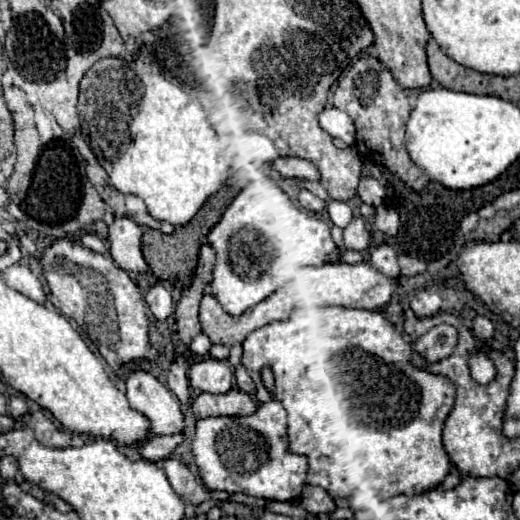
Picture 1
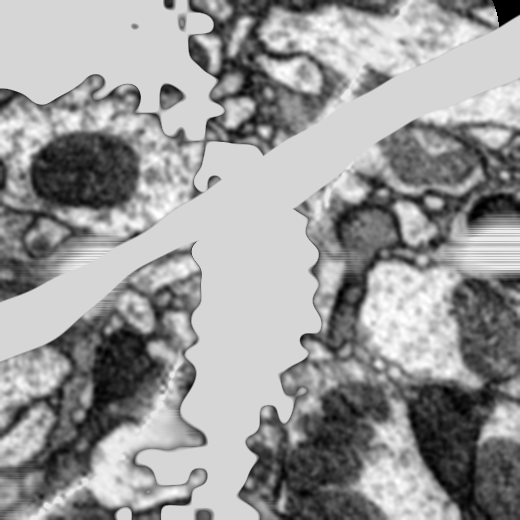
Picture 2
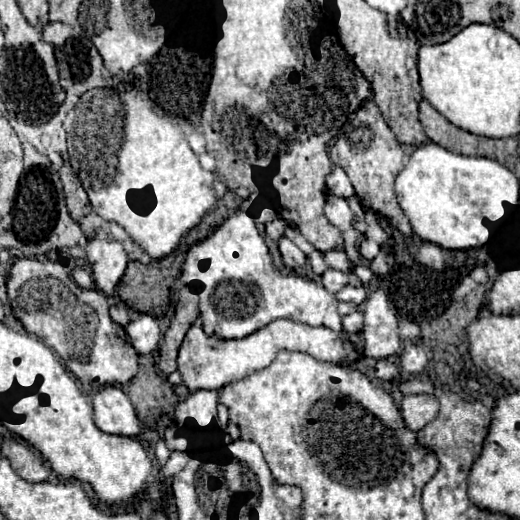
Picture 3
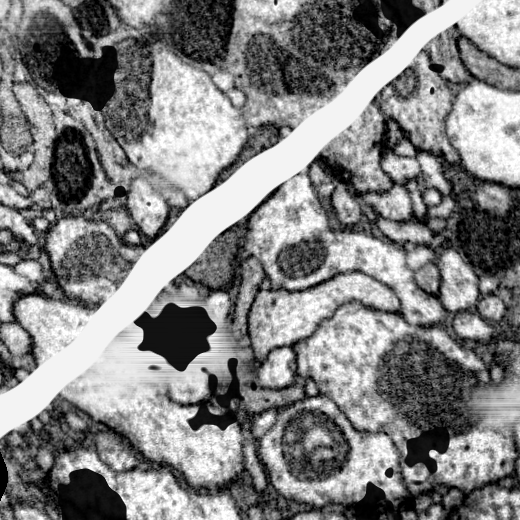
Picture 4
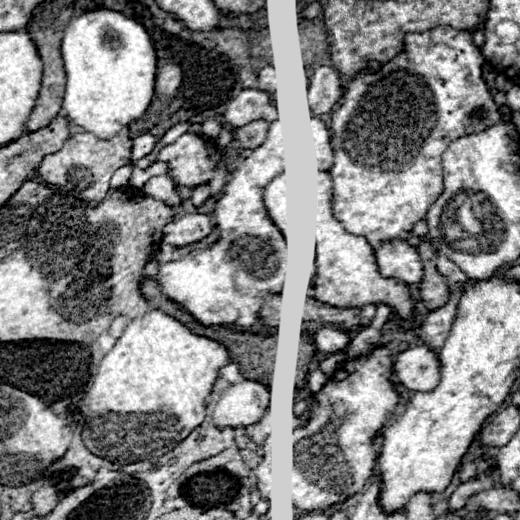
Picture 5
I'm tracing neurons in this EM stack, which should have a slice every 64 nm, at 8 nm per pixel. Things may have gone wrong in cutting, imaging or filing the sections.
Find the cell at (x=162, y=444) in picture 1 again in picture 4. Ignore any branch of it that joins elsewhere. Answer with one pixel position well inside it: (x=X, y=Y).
(x=262, y=423)

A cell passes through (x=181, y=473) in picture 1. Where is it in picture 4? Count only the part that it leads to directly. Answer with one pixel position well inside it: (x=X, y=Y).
(x=255, y=518)

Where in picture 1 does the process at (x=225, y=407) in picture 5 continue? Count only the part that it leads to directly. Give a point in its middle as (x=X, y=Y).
(x=125, y=235)

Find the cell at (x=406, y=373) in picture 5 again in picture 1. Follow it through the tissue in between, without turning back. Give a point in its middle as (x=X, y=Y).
(x=144, y=393)

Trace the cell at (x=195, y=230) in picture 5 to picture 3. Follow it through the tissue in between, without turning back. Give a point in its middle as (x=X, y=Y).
(x=292, y=257)

